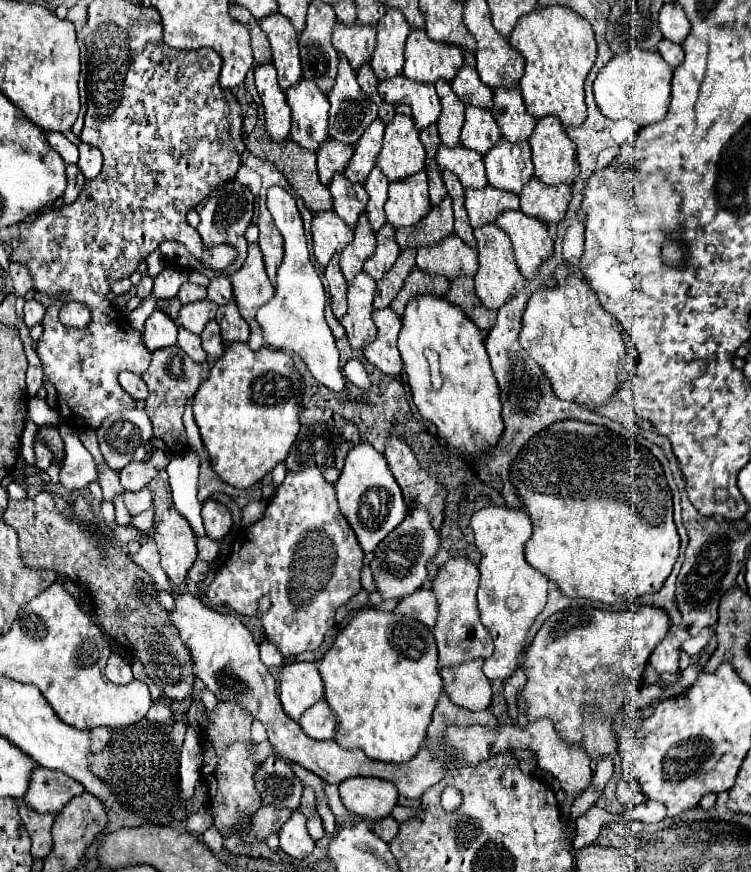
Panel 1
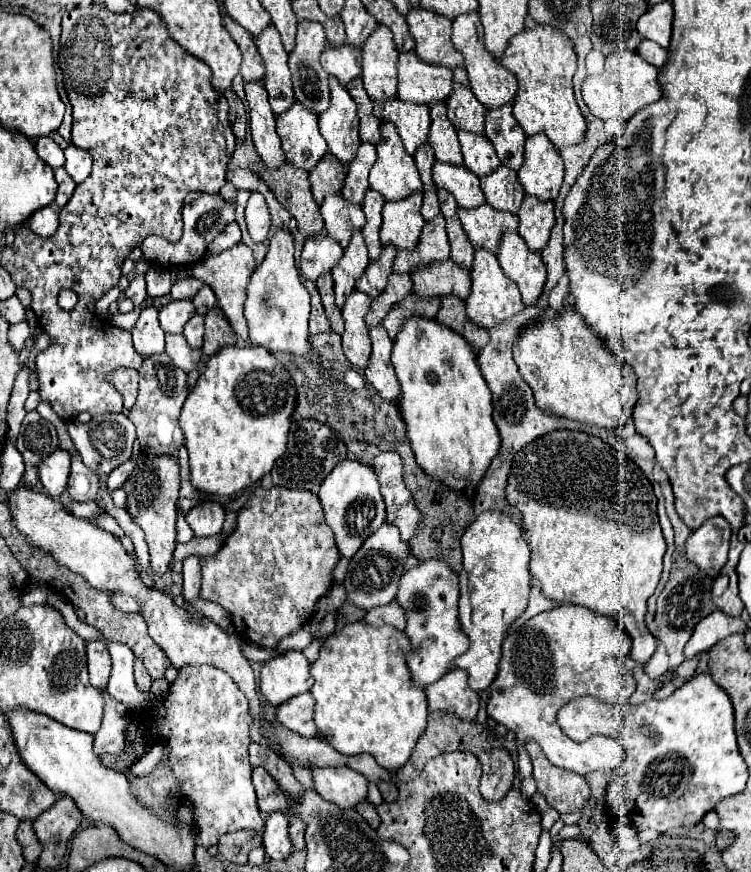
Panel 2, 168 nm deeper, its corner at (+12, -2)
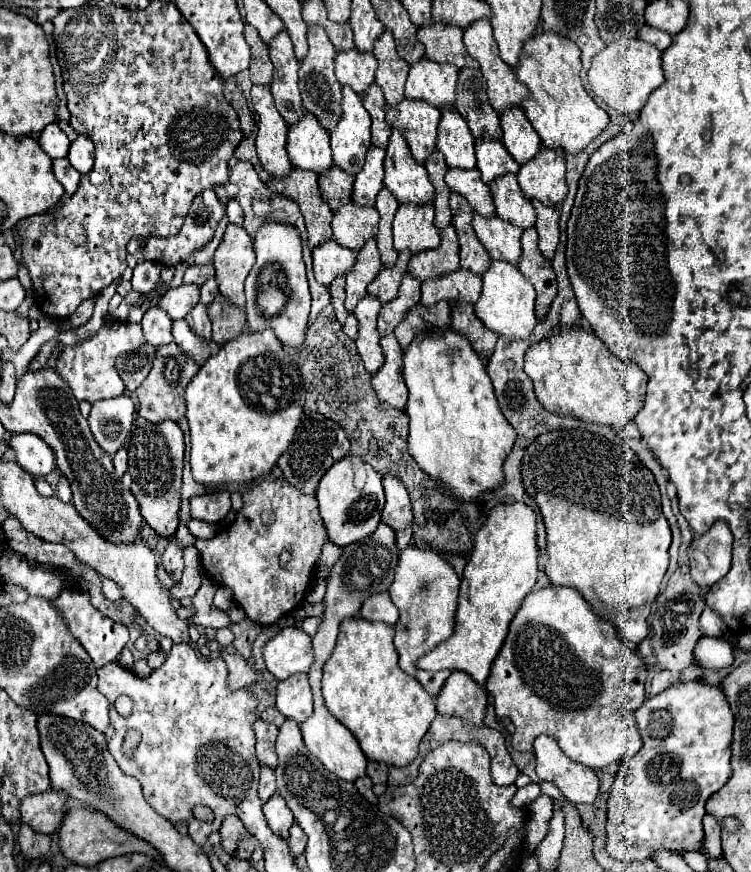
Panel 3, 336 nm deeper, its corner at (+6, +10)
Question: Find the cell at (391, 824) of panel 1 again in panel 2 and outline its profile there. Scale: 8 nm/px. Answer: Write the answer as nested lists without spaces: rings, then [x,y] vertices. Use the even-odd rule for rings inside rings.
[[[359,803],[357,805],[357,813],[373,827],[373,829],[377,829],[379,827],[379,823],[381,823],[381,819],[379,819],[379,815],[377,815],[377,809],[371,805],[371,803]]]

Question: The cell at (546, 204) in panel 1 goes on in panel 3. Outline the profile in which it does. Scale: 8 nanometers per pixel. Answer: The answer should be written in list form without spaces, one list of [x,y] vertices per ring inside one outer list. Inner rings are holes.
[[[533,203],[537,211],[535,229],[539,233],[539,249],[551,261],[559,243],[559,211],[543,207],[543,203]]]

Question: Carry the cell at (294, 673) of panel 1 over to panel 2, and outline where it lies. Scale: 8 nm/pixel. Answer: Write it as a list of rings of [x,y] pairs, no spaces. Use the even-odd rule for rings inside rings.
[[[287,651],[285,655],[273,657],[263,665],[259,683],[265,699],[273,707],[279,707],[311,689],[313,677],[309,675],[309,661],[301,651]]]

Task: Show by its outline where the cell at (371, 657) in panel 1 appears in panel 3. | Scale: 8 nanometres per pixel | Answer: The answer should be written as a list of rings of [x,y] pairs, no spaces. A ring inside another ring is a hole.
[[[361,617],[341,623],[337,645],[323,665],[321,691],[327,709],[355,735],[367,759],[403,767],[417,755],[417,745],[437,717],[433,697],[421,683],[399,669],[393,627]]]

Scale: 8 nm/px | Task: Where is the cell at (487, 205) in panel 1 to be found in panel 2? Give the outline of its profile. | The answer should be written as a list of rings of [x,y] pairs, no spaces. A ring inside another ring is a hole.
[[[483,203],[475,209],[459,207],[457,213],[473,247],[483,247],[493,253],[497,253],[497,243],[503,231],[517,229],[517,215],[497,211],[489,203]]]

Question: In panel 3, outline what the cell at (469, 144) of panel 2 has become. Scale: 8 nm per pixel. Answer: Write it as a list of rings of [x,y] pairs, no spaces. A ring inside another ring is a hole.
[[[485,139],[477,141],[475,153],[477,153],[477,169],[481,171],[481,179],[487,185],[491,185],[495,179],[507,173],[519,171],[519,163],[511,159],[509,151],[503,147],[501,141],[485,141]]]

